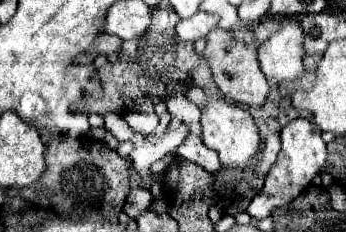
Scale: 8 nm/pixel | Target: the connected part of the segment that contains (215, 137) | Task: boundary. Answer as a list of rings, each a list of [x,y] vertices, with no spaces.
[[[209,99],[207,105],[203,107],[203,115],[201,115],[201,127],[203,127],[203,143],[219,153],[221,165],[223,167],[237,167],[243,169],[247,165],[247,161],[259,151],[259,129],[253,123],[253,117],[249,115],[249,111],[231,105],[223,99]]]

